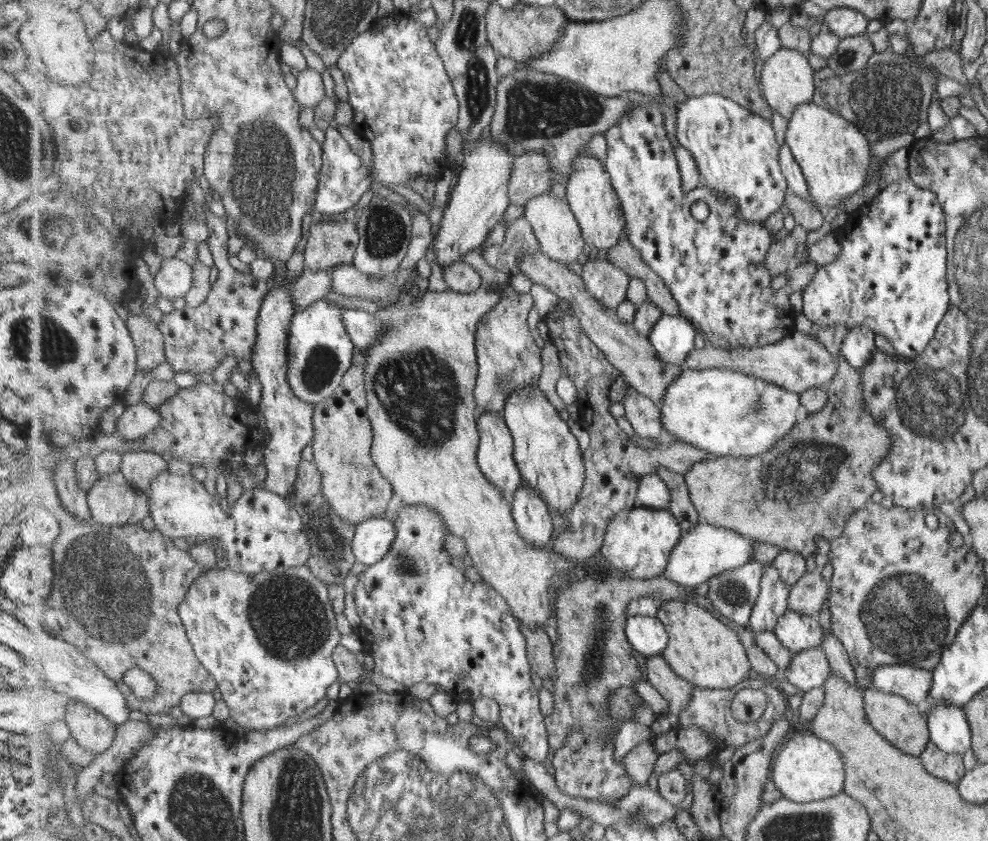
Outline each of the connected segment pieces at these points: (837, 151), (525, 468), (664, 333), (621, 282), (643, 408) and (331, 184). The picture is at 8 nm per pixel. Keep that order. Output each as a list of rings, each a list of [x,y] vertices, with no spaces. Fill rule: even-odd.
[[[811,101],[795,109],[788,121],[785,141],[801,165],[809,191],[821,211],[837,206],[865,186],[871,166],[871,143],[854,122]]]
[[[527,385],[511,393],[503,414],[514,435],[514,455],[522,477],[541,493],[549,509],[567,516],[569,509],[579,501],[579,493],[583,494],[587,474],[584,452],[569,430],[569,424],[537,385]]]
[[[663,314],[654,326],[649,340],[661,361],[685,366],[691,351],[696,350],[695,340],[698,332],[696,326],[687,321],[687,318]]]
[[[597,255],[587,261],[581,276],[590,294],[608,309],[617,310],[627,301],[630,275],[607,258]]]
[[[635,388],[630,389],[625,398],[625,416],[637,436],[657,441],[657,438],[663,434],[661,406]]]
[[[329,127],[325,131],[324,140],[324,163],[320,173],[318,192],[315,194],[316,209],[327,215],[347,212],[353,206],[357,206],[361,196],[371,189],[372,178],[368,168],[363,167],[361,158],[351,151],[347,140],[341,137],[339,130]]]

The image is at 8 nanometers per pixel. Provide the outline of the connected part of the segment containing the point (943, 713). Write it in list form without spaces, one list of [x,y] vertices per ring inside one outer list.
[[[939,702],[927,712],[929,740],[944,754],[963,755],[970,749],[970,726],[961,706]]]

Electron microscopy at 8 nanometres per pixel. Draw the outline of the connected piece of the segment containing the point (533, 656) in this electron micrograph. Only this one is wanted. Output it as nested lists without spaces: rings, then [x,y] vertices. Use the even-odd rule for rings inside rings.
[[[522,624],[523,634],[527,639],[527,657],[530,658],[533,670],[542,678],[557,678],[555,665],[554,643],[547,636],[547,632],[540,627],[531,630],[531,626]]]

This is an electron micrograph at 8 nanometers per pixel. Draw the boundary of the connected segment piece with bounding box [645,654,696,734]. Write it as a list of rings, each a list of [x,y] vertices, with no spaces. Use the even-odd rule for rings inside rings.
[[[662,654],[648,657],[645,671],[646,681],[658,692],[661,692],[663,698],[669,700],[669,706],[671,706],[671,716],[669,718],[671,718],[671,722],[677,722],[677,724],[669,724],[667,728],[665,726],[663,728],[653,728],[653,732],[661,734],[661,732],[678,728],[680,726],[679,715],[689,705],[691,695],[695,693],[695,684],[679,676]]]

